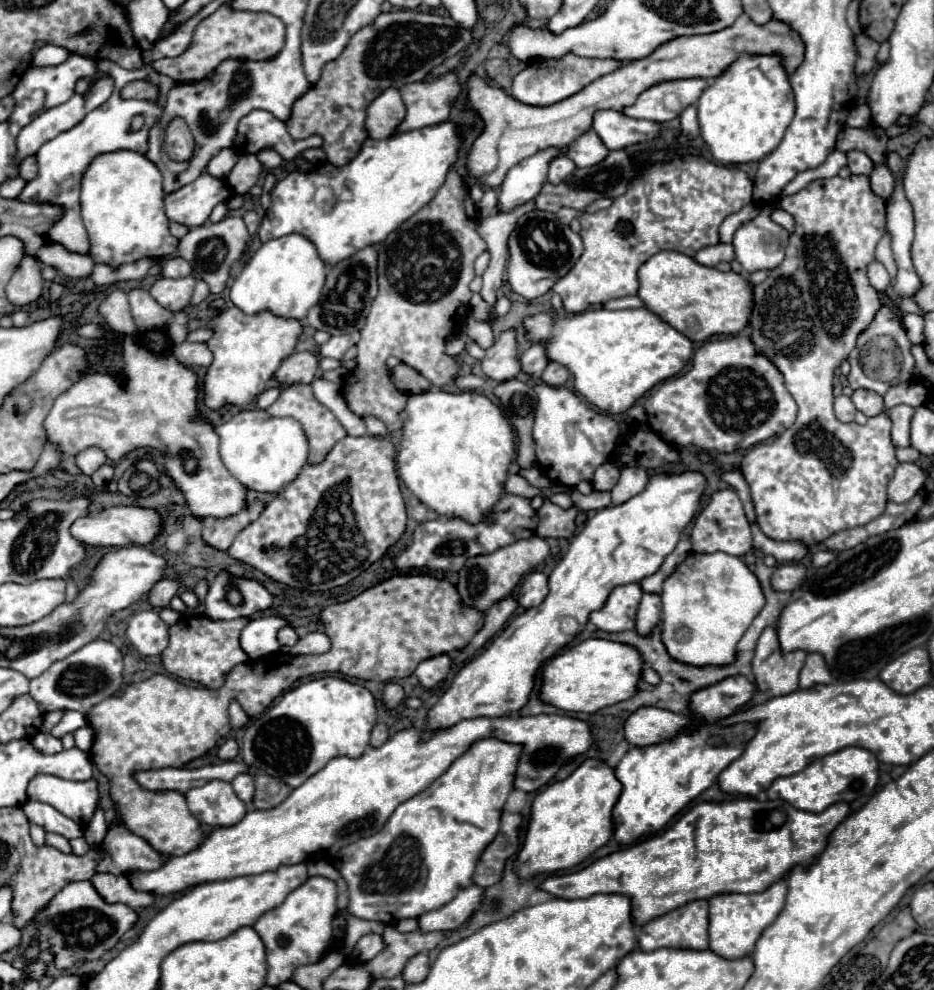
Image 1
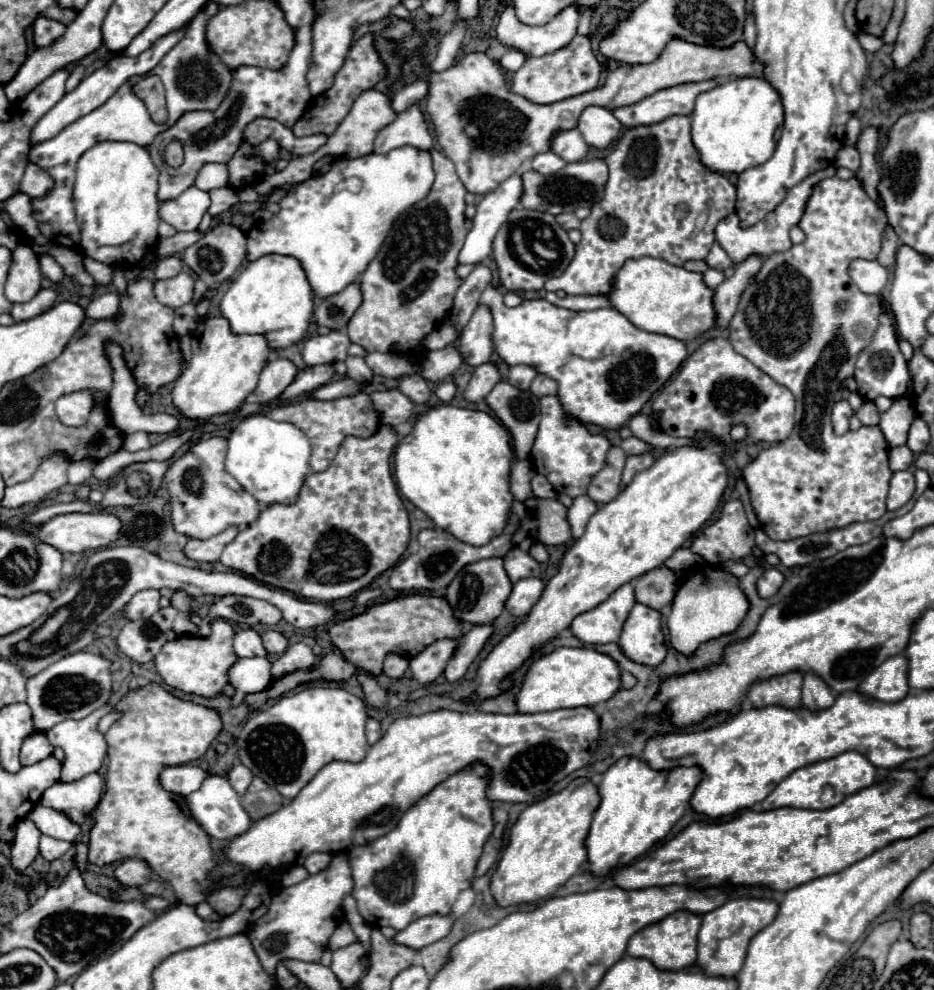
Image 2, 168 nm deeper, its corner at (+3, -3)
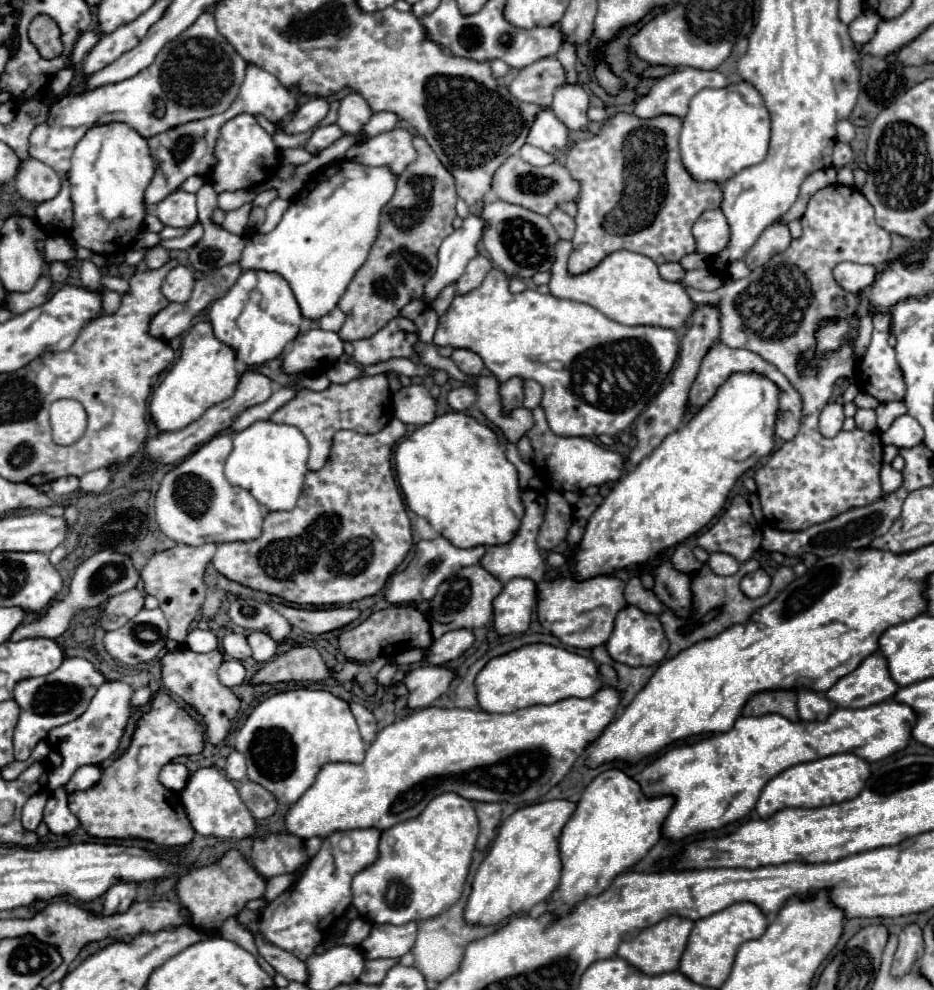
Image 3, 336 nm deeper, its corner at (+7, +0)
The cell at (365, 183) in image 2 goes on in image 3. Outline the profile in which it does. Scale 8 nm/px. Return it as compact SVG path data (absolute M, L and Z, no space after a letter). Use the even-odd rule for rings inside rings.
M342 160L328 170L314 174L290 202L290 208L270 234L252 232L246 236L246 246L240 260L242 270L270 270L282 274L288 280L304 318L316 320L328 314L336 308L356 270L366 262L380 230L380 210L390 202L396 190L396 178L398 176L392 174L388 166L364 166L352 160Z

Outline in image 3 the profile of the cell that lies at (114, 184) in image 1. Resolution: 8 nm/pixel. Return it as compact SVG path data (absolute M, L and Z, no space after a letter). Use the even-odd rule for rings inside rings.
M102 124L90 128L78 142L72 154L72 168L68 172L74 204L72 240L78 246L102 256L122 252L126 246L136 242L136 234L140 232L146 218L144 190L152 180L152 174L154 160L150 156L148 142L136 130L126 124ZM92 214L100 216L102 220L102 224L98 224L98 234Z

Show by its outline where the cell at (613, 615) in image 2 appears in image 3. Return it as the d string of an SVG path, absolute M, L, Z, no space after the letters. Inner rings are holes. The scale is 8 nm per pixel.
M596 576L584 582L562 578L538 584L538 620L564 644L574 648L594 648L606 644L612 634L616 614L626 606L624 582L616 576Z

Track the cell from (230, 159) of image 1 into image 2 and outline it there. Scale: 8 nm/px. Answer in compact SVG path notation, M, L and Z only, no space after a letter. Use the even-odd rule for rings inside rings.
M208 163L200 169L196 183L198 189L202 191L212 191L218 187L226 187L228 185L228 169L222 163Z

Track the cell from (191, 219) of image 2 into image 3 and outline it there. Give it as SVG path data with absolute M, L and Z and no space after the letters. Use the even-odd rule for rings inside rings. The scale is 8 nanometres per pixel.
M176 190L170 196L166 196L162 202L158 202L154 212L162 220L164 226L188 228L188 226L198 222L198 218L196 218L196 194Z

